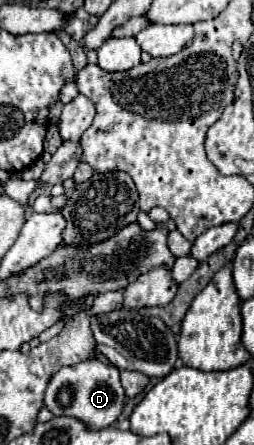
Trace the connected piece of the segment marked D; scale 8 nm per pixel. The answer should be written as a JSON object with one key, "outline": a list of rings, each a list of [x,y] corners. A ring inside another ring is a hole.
{"outline":[[[99,359],[61,367],[51,377],[47,391],[45,391],[45,405],[53,415],[75,417],[75,419],[87,423],[91,429],[109,427],[121,415],[123,401],[125,401],[125,391],[119,381],[119,369],[115,365],[107,365]]]}

